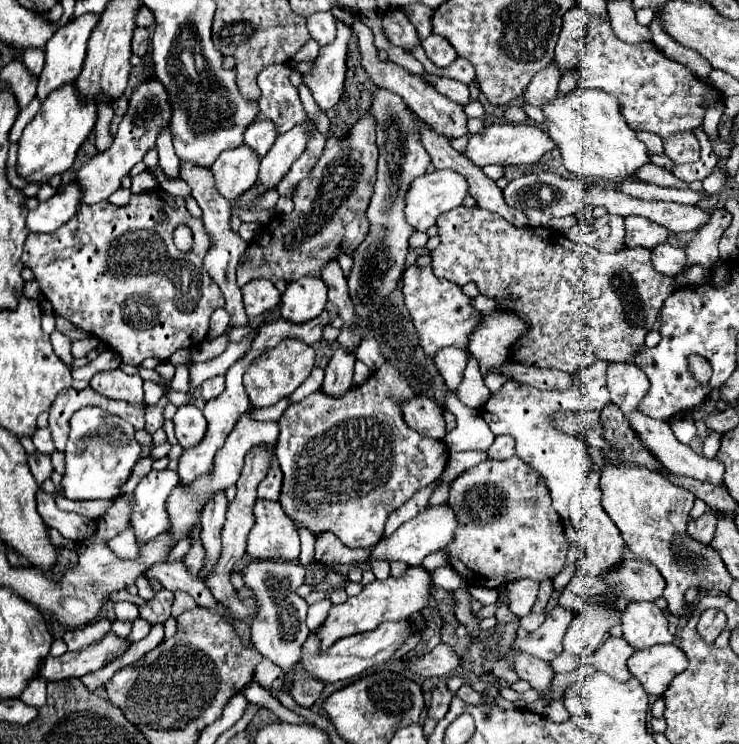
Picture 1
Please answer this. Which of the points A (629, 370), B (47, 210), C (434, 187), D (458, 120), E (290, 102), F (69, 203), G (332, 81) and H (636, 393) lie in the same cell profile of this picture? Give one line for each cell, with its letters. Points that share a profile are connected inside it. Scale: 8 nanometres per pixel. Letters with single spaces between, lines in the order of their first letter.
A H
B F
C
D
E
G

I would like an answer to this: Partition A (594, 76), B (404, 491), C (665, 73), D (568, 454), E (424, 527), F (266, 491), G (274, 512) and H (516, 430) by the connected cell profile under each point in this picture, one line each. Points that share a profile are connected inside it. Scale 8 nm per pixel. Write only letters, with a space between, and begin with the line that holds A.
A C
B
D H
E
F
G

